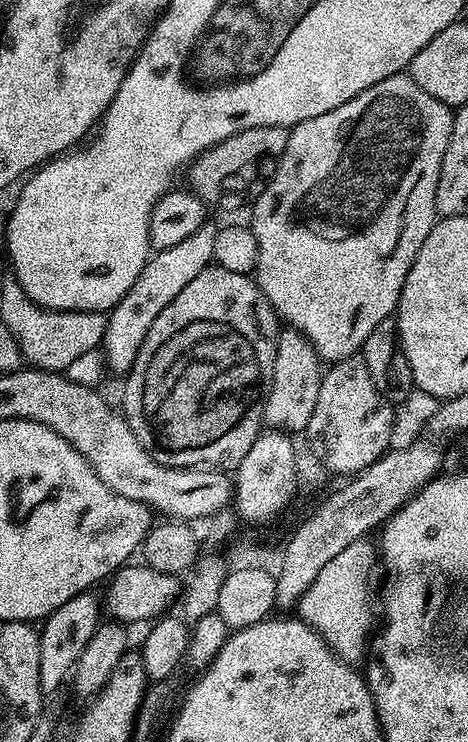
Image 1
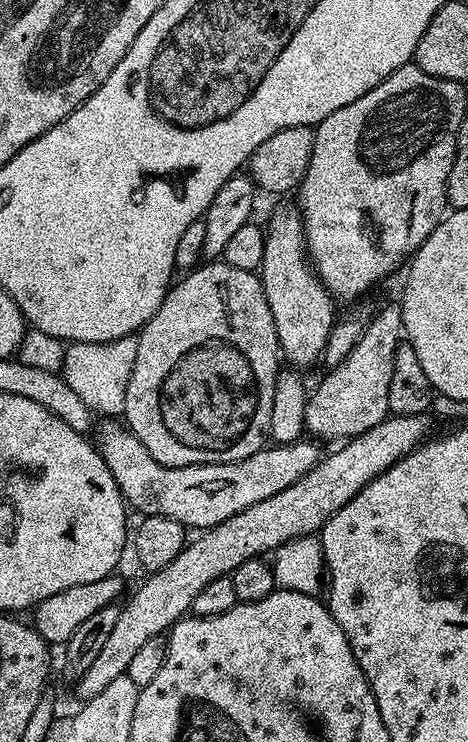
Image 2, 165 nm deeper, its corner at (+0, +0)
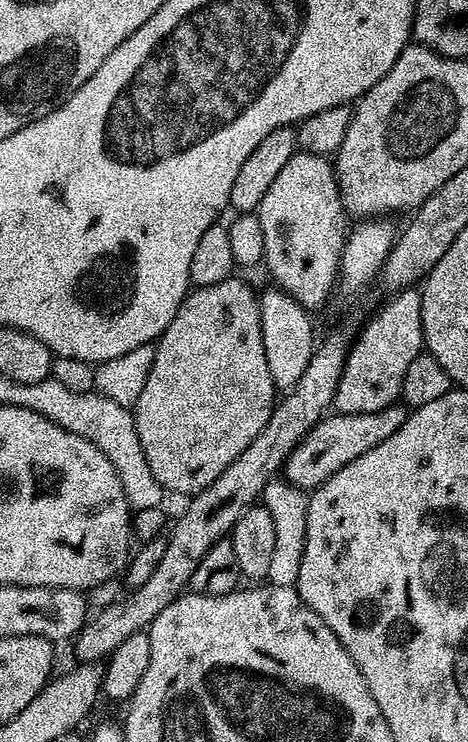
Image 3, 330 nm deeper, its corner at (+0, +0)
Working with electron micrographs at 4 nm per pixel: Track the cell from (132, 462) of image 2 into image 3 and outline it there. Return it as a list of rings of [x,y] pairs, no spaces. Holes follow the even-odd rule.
[[[397,402],[382,410],[374,410],[370,414],[339,414],[325,415],[302,438],[298,447],[289,454],[282,469],[288,483],[296,488],[315,490],[325,484],[342,466],[354,462],[354,458],[362,458],[366,450],[374,450],[374,446],[386,442],[390,434],[398,434],[398,426],[406,422],[409,409]]]

